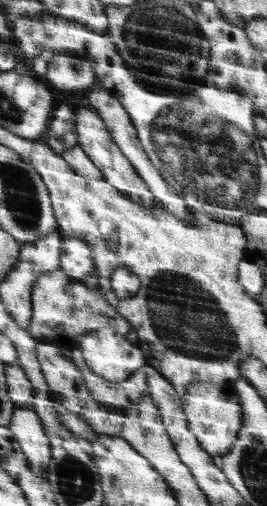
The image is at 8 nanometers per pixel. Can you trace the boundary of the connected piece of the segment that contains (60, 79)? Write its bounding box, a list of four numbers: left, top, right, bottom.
[45,53,97,90]

